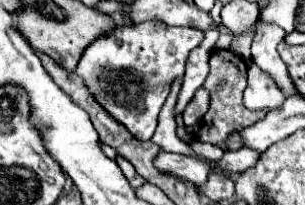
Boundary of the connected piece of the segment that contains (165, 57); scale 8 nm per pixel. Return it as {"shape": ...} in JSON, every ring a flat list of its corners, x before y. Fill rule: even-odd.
{"shape":[[115,20,113,28,105,32,105,36,99,36,85,52,81,54,81,60,77,64,75,74,81,76,89,92,93,92,95,100,121,124,127,126,127,130,139,138,139,140,151,140,155,128,157,128,157,116,171,92,171,84,175,78,181,78,185,74,185,66,189,60,189,54,193,48,197,48,205,40,205,34,195,28,175,28,167,26,161,20,145,20,141,24,119,24]]}

